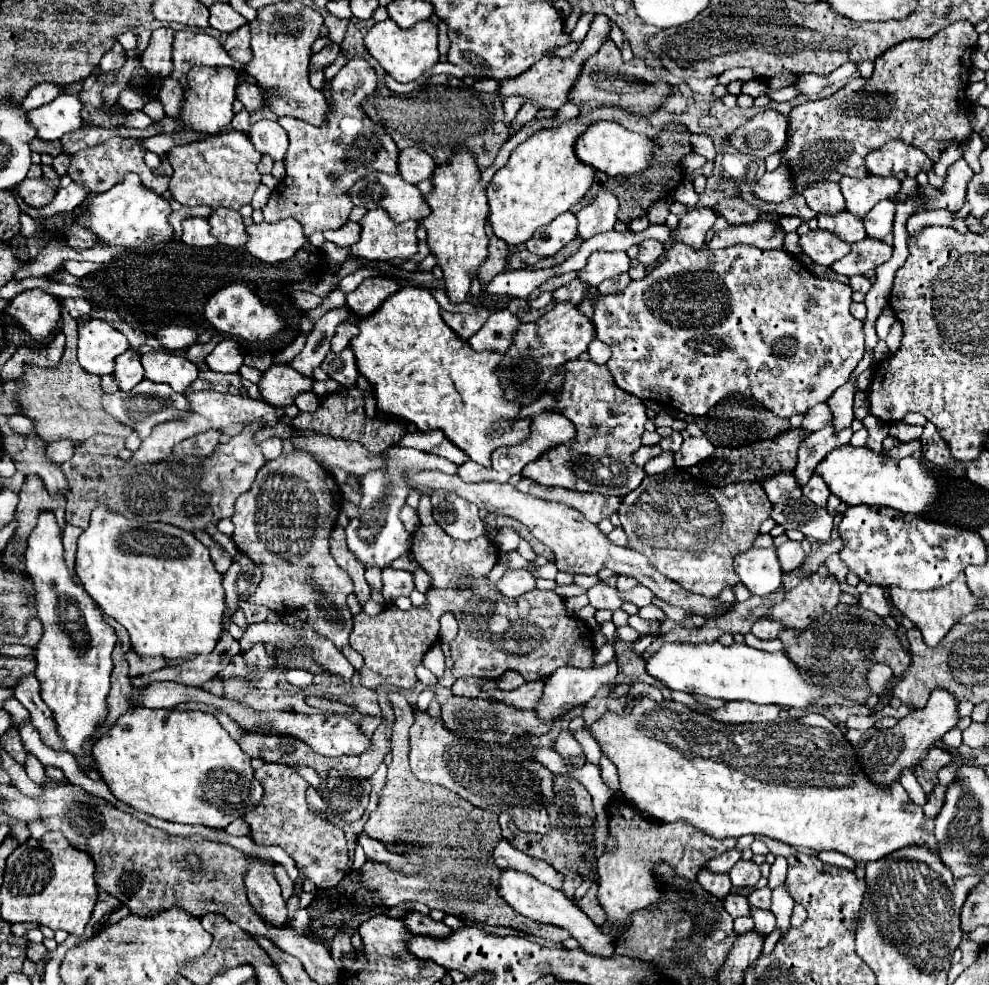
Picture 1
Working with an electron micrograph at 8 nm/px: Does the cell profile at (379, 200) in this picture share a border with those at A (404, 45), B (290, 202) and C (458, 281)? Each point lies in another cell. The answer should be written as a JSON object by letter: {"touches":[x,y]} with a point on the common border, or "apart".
{"A":"apart","B":{"touches":[363,177]},"C":{"touches":[428,208]}}

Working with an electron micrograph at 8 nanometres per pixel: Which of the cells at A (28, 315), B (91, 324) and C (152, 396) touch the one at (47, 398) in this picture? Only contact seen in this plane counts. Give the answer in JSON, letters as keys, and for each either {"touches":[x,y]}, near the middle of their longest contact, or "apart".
{"A":{"touches":[59,314]},"B":{"touches":[77,358]},"C":{"touches":[112,415]}}

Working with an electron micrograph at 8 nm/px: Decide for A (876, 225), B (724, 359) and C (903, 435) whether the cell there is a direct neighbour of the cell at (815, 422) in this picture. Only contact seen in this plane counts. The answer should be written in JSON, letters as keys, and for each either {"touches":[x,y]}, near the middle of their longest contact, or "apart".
{"A":"apart","B":{"touches":[815,405]},"C":"apart"}

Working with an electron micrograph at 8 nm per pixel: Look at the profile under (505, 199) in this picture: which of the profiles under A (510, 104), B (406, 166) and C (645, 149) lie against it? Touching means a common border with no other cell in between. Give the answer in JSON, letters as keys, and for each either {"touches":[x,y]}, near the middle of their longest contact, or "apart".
{"A":"apart","B":"apart","C":{"touches":[577,155]}}

